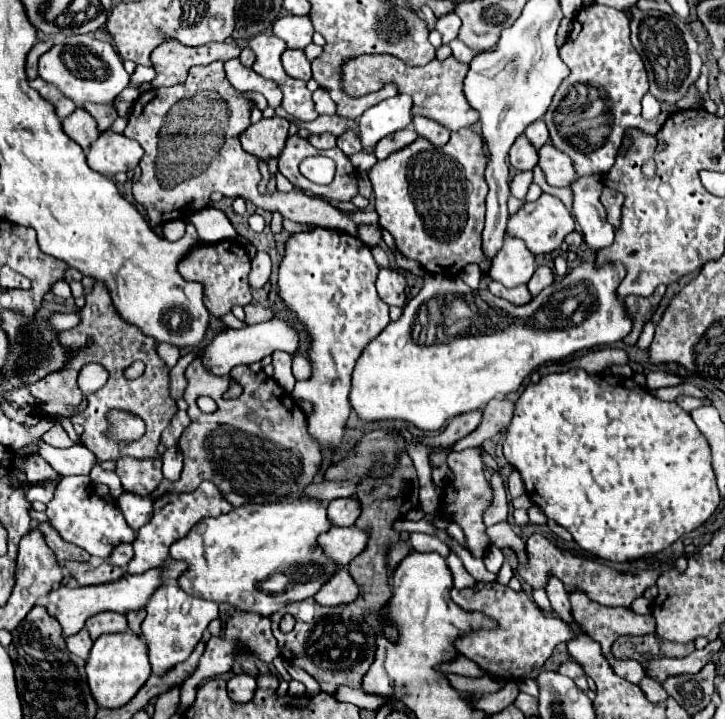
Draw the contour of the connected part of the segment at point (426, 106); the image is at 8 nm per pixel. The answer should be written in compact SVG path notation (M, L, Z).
M365 54L349 60L343 66L343 88L347 94L355 96L355 94L375 92L385 84L393 84L397 86L399 94L409 94L413 98L413 108L411 108L413 116L425 116L439 122L441 126L447 126L447 130L459 130L479 120L477 112L465 102L463 96L465 74L467 74L467 66L457 62L453 56L449 56L443 62L433 60L425 66L411 68L391 54Z

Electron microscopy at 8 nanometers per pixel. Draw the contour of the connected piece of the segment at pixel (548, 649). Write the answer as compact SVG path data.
M499 582L477 584L463 590L453 588L451 598L461 608L481 610L499 622L495 630L479 630L479 632L467 634L459 638L455 646L465 658L477 662L487 674L501 680L521 680L539 672L545 660L551 656L553 648L559 642L569 642L569 638L575 636L571 624L567 624L561 618L545 616L543 610L523 590L515 592L513 588L503 586Z

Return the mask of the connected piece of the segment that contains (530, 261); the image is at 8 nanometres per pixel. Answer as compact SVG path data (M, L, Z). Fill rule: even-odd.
M505 238L505 246L497 252L489 268L489 278L503 286L527 284L535 272L535 256L521 244L519 238Z

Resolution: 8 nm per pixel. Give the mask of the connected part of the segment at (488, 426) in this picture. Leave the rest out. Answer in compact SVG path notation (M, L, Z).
M507 398L489 402L489 406L483 410L483 420L479 428L469 436L465 436L461 442L453 444L453 450L479 448L487 438L501 438L511 424L513 412L515 412L515 404Z

